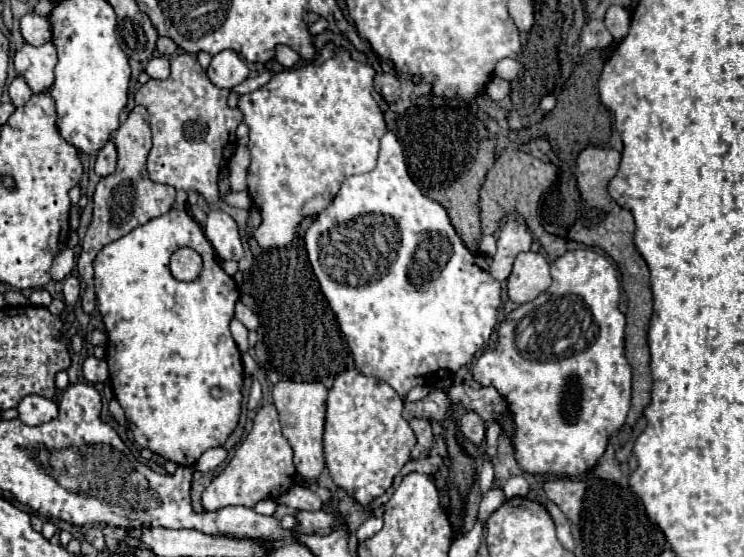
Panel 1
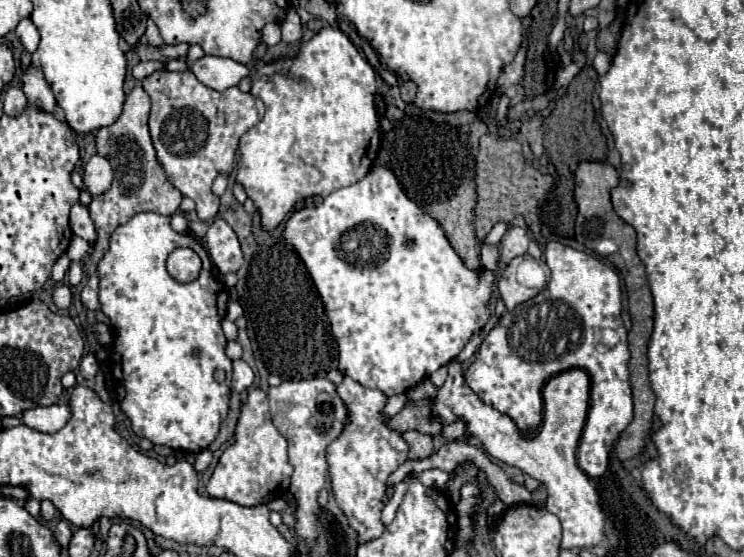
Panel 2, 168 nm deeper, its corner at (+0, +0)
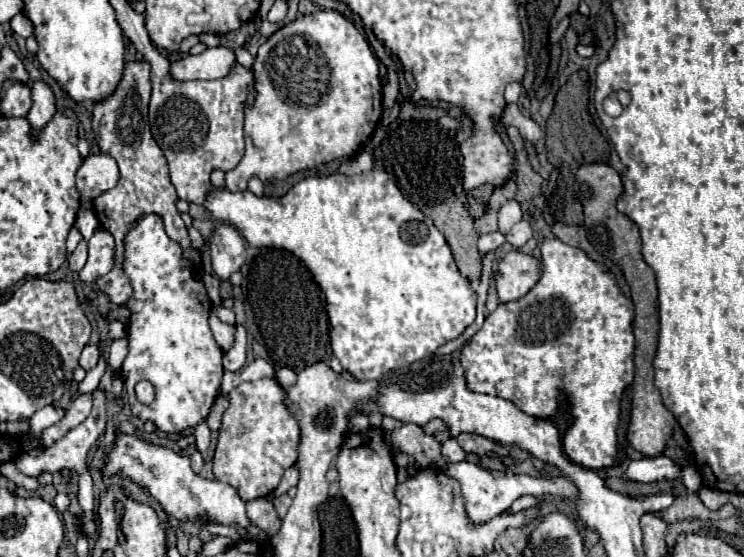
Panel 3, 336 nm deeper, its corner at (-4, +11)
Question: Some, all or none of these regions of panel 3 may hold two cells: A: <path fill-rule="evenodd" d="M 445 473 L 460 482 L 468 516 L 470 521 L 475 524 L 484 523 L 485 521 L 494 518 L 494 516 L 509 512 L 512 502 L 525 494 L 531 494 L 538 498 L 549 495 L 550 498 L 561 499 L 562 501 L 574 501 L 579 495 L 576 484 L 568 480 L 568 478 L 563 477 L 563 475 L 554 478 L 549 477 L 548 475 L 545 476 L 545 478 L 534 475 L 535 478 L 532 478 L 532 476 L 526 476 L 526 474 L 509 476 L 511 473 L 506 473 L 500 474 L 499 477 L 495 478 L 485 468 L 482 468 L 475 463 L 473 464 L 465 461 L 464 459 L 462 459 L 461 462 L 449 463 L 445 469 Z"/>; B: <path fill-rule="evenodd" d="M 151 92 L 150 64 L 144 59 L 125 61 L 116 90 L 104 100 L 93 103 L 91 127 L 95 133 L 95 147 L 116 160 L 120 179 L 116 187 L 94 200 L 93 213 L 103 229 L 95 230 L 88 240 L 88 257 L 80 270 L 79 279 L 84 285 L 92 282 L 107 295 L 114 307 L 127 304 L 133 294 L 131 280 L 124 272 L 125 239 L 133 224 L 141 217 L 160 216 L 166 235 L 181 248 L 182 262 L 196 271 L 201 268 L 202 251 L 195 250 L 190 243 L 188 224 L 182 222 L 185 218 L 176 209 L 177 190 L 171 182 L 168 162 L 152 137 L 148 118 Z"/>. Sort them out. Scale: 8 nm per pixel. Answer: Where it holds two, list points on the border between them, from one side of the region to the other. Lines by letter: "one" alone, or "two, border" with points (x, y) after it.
A: one
B: two, border (103, 229), (114, 240), (114, 265), (95, 284)

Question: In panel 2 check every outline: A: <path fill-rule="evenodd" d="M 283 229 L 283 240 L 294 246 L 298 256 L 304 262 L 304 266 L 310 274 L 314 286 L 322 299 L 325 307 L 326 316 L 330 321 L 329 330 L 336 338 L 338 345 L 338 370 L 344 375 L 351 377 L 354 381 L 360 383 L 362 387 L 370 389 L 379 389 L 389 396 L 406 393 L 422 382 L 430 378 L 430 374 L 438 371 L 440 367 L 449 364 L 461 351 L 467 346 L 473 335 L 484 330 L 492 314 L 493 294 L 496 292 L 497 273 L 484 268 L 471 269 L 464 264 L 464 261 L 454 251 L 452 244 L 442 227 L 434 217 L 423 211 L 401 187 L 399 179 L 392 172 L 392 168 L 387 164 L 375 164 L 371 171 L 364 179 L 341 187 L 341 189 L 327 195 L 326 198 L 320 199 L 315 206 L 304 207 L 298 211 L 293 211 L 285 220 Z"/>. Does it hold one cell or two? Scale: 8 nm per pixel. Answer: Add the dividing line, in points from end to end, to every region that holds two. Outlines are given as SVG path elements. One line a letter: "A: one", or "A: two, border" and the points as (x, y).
A: one

